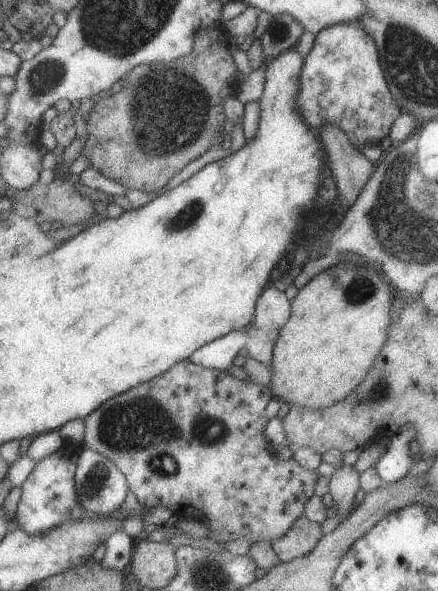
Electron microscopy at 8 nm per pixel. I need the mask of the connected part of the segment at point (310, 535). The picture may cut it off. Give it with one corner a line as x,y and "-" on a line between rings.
298,518
282,538
272,540
271,546
279,563
286,563
294,558
309,554
323,536
321,526

